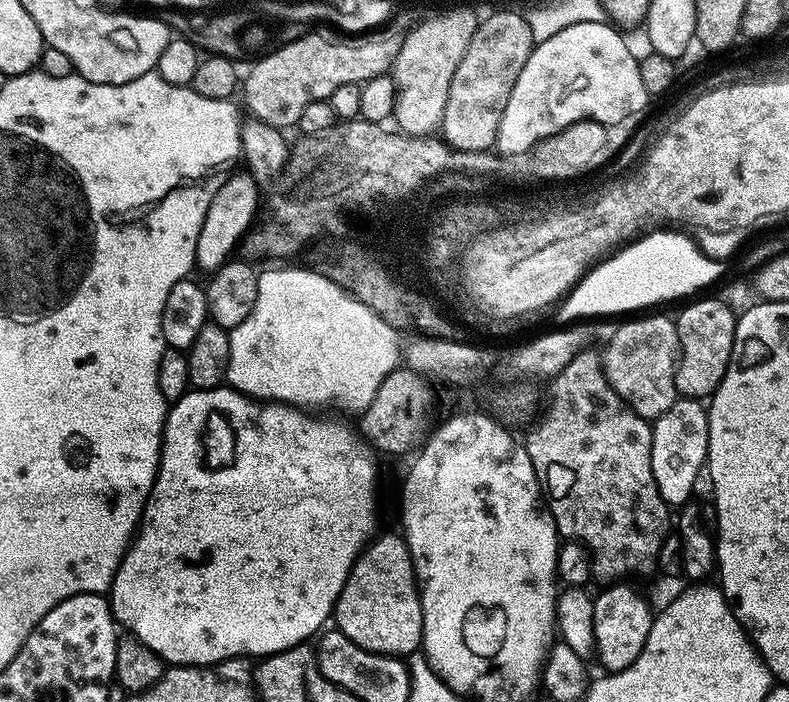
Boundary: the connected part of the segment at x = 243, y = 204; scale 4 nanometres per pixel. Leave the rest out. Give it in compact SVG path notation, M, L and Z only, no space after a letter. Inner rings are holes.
M243 171L221 183L220 189L212 195L210 210L206 210L206 222L198 236L196 247L196 268L205 268L205 273L212 274L217 268L228 263L257 219L258 209L262 204L261 185L251 171Z

